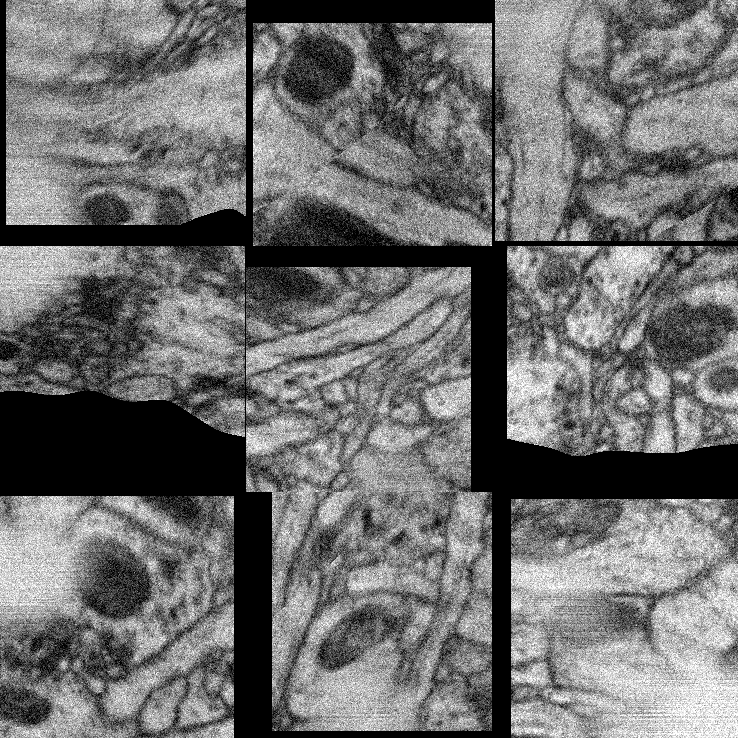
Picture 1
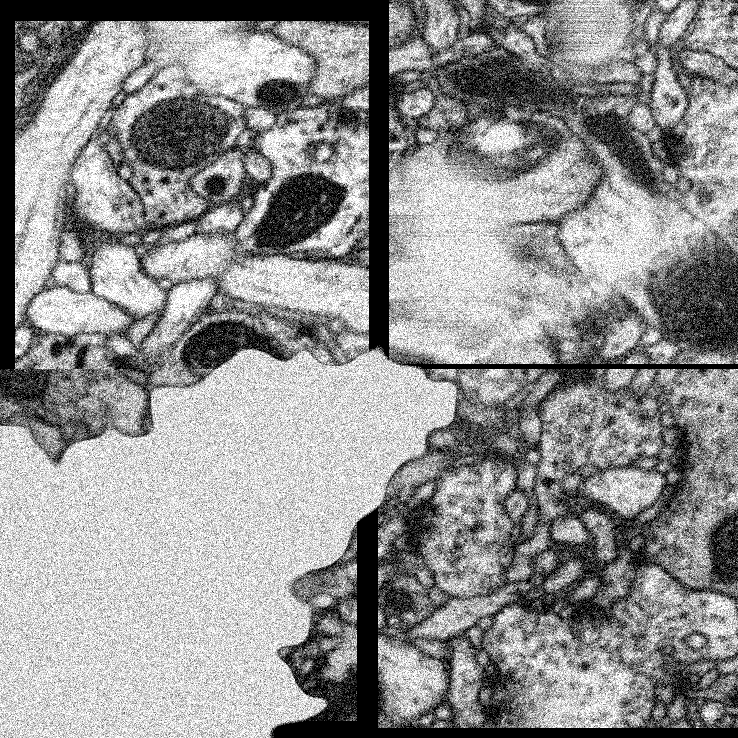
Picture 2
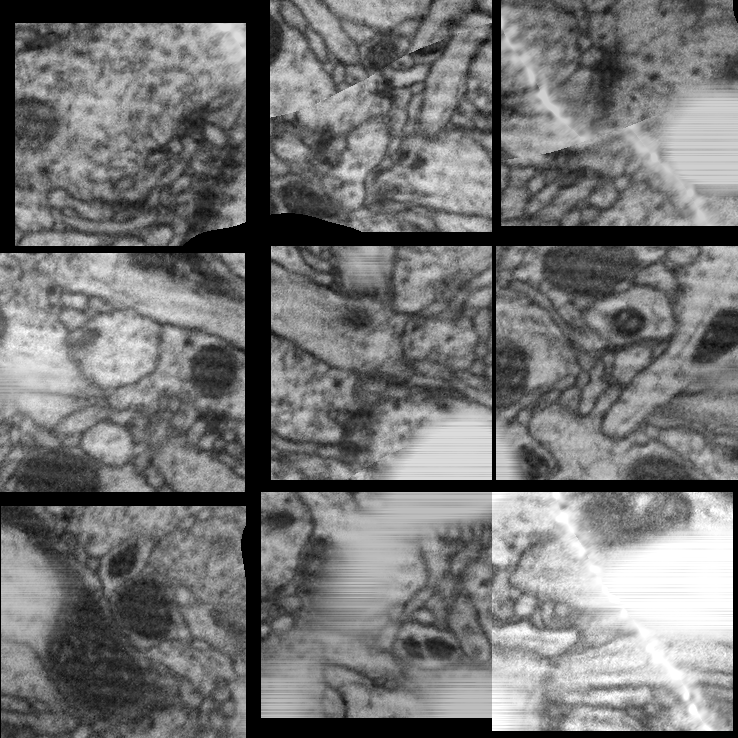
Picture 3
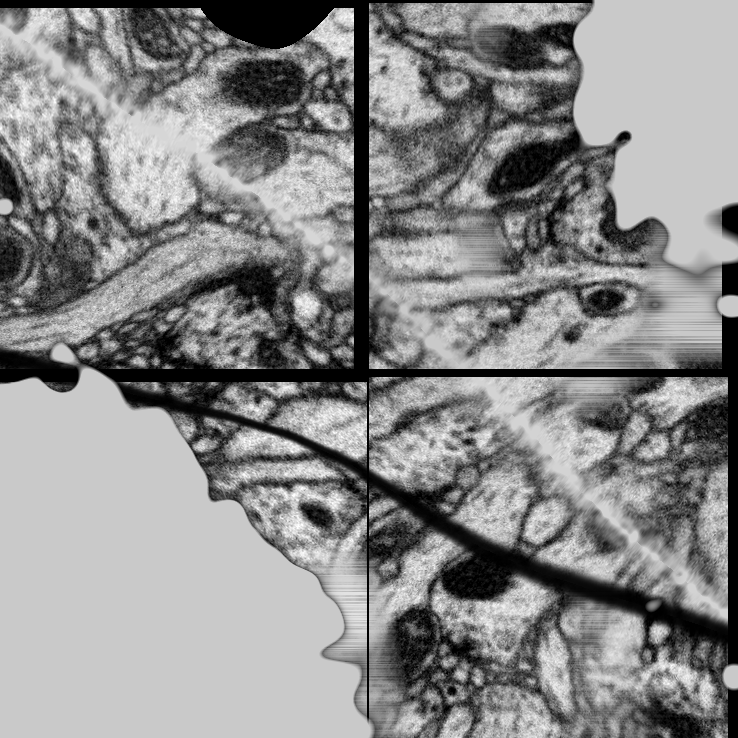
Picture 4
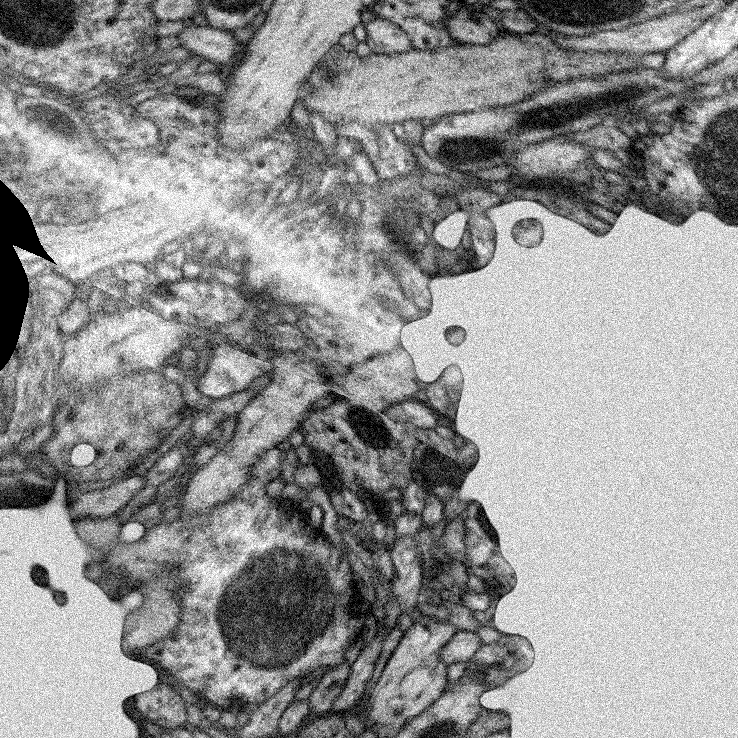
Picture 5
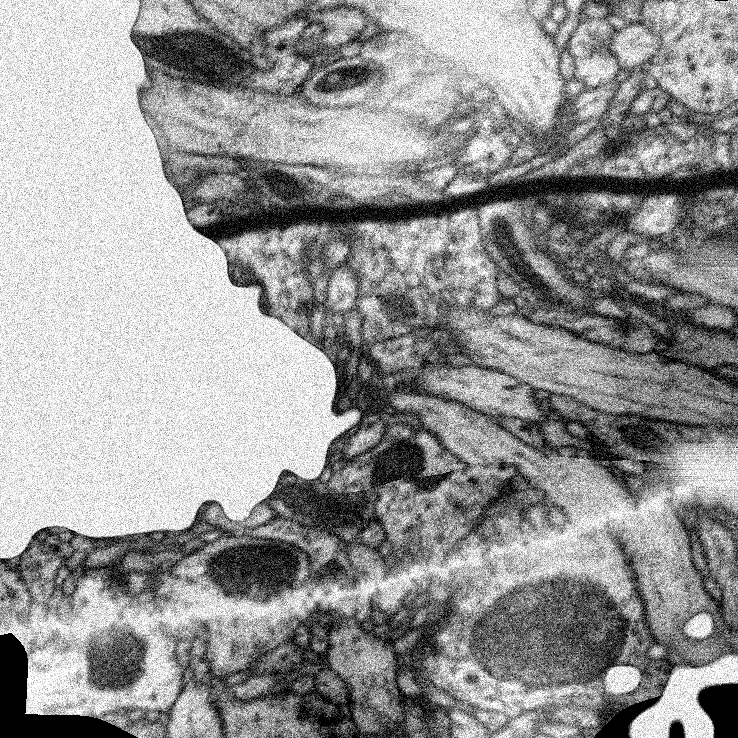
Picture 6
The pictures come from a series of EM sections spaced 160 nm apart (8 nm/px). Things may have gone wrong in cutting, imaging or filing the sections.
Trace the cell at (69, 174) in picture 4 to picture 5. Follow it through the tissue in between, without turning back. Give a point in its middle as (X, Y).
(182, 166)

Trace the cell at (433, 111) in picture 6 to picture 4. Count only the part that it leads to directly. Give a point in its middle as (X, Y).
(330, 117)

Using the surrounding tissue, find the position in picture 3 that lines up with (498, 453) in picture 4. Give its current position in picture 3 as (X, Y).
(164, 374)

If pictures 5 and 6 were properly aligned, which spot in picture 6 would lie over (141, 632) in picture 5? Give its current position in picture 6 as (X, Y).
(704, 652)

